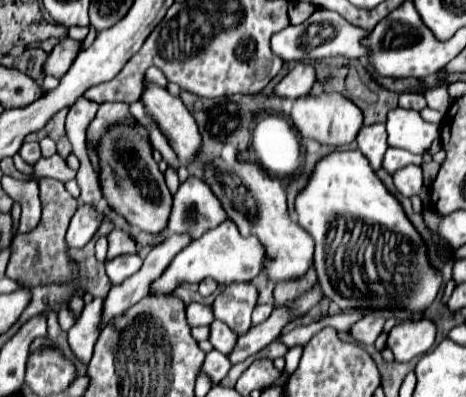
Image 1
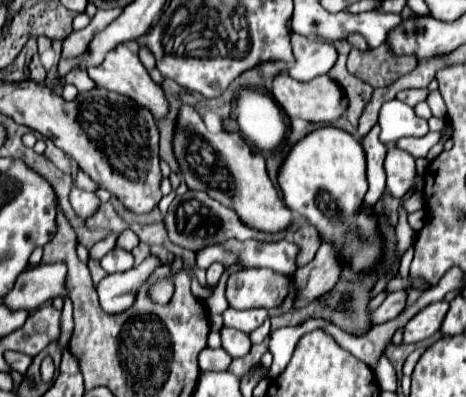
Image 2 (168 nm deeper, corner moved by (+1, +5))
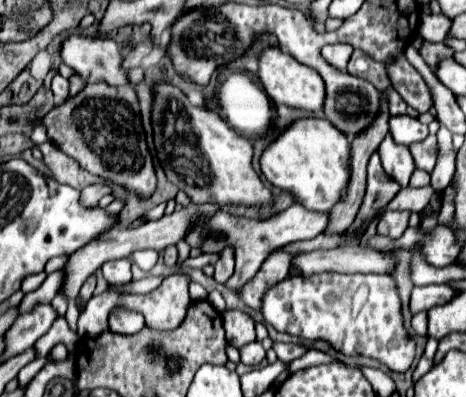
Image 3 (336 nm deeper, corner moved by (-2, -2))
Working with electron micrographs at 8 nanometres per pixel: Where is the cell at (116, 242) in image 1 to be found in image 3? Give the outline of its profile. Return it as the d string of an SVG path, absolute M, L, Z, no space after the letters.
M138 250L132 254L132 262L136 262L144 272L148 272L156 262L158 262L158 252L156 250Z

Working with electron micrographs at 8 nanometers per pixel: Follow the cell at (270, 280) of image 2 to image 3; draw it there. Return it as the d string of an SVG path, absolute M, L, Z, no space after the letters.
M336 274L284 278L262 300L262 314L278 332L314 342L324 340L344 356L368 356L392 372L406 372L416 354L416 342L404 328L402 302L392 276Z

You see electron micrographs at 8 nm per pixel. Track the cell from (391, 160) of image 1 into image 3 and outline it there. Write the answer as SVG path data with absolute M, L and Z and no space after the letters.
M428 136L428 138L422 140L422 142L410 144L410 152L412 152L412 156L414 156L416 168L426 170L426 172L432 172L434 166L436 166L438 154L440 154L440 148L438 148L438 140L436 140L436 136Z

